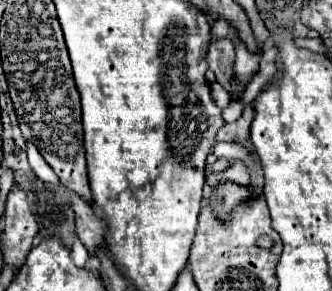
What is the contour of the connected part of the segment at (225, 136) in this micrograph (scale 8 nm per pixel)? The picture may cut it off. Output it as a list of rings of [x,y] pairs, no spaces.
[[[246,106],[244,114],[232,122],[232,124],[224,124],[222,130],[218,132],[216,140],[220,142],[238,142],[238,144],[248,144],[250,140],[250,124],[252,124],[252,118],[254,118],[254,110],[250,106]]]

